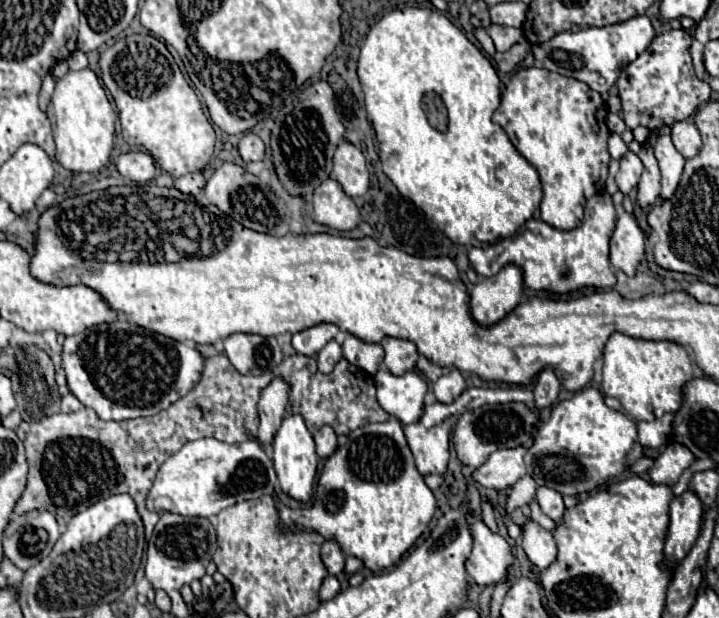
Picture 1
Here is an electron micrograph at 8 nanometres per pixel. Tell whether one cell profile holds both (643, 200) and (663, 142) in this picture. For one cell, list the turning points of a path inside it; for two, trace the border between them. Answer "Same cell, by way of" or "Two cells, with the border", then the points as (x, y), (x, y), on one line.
Two cells, with the border (654, 135), (655, 141), (653, 144), (653, 150), (654, 155), (658, 160), (658, 165), (661, 171), (661, 198)

